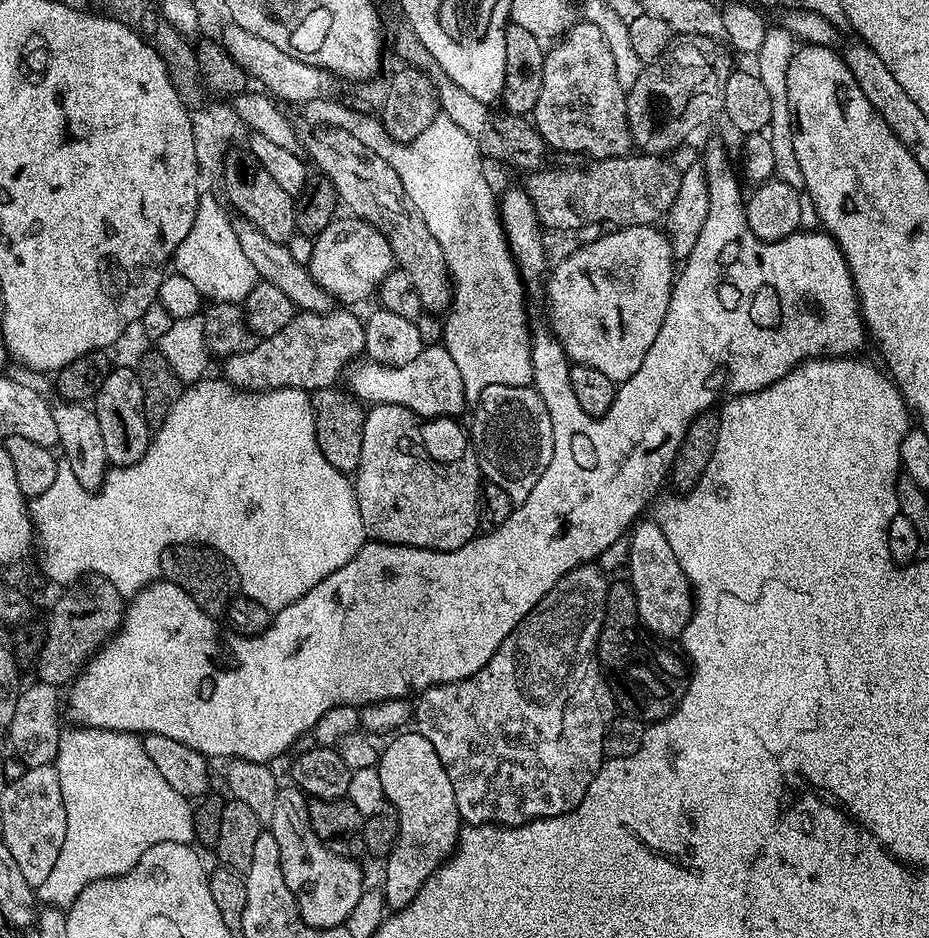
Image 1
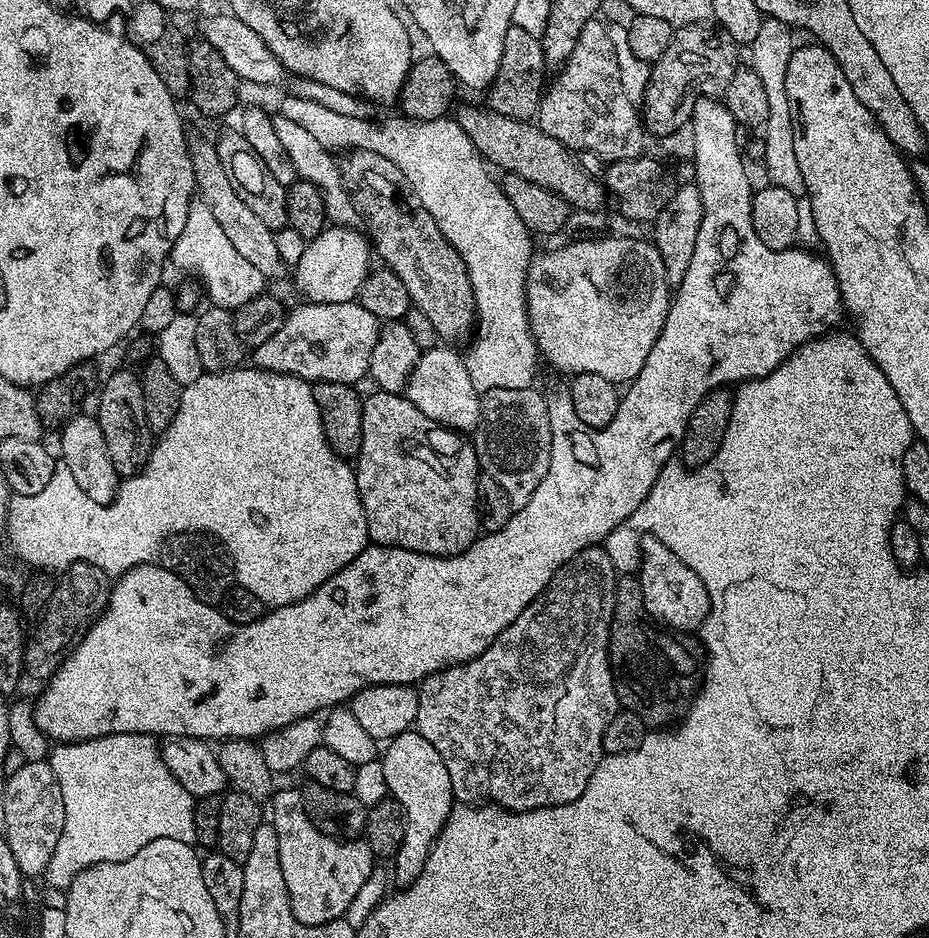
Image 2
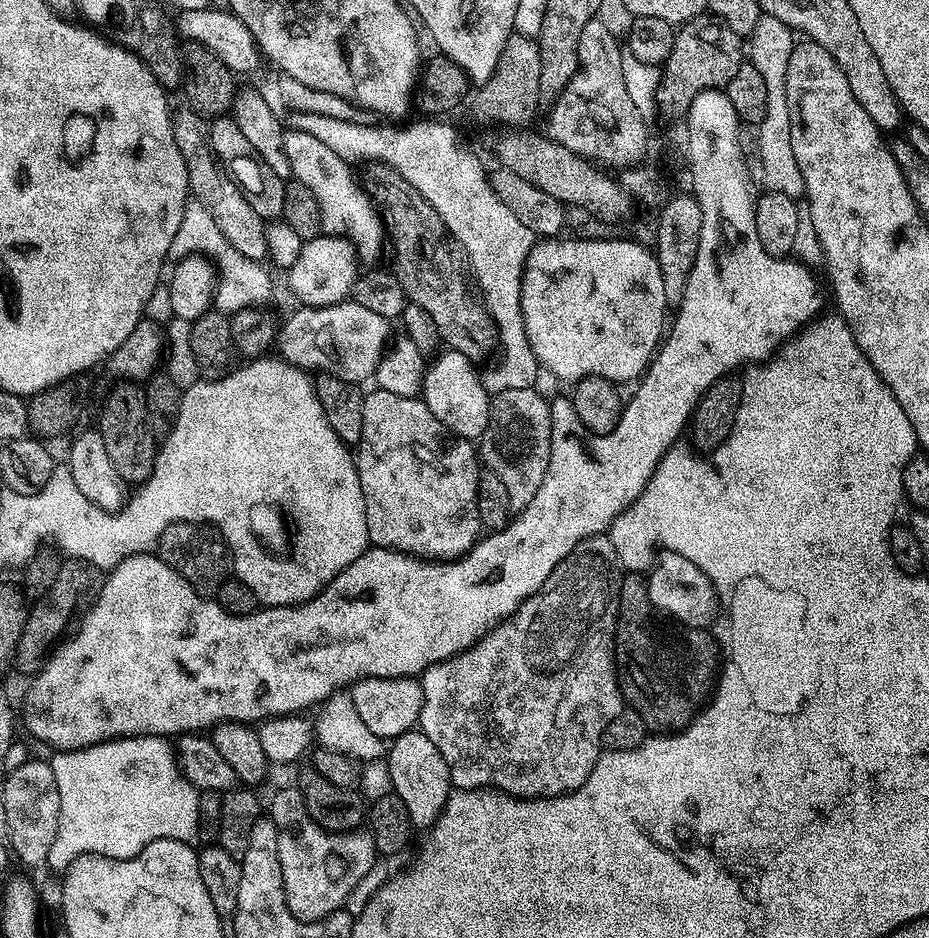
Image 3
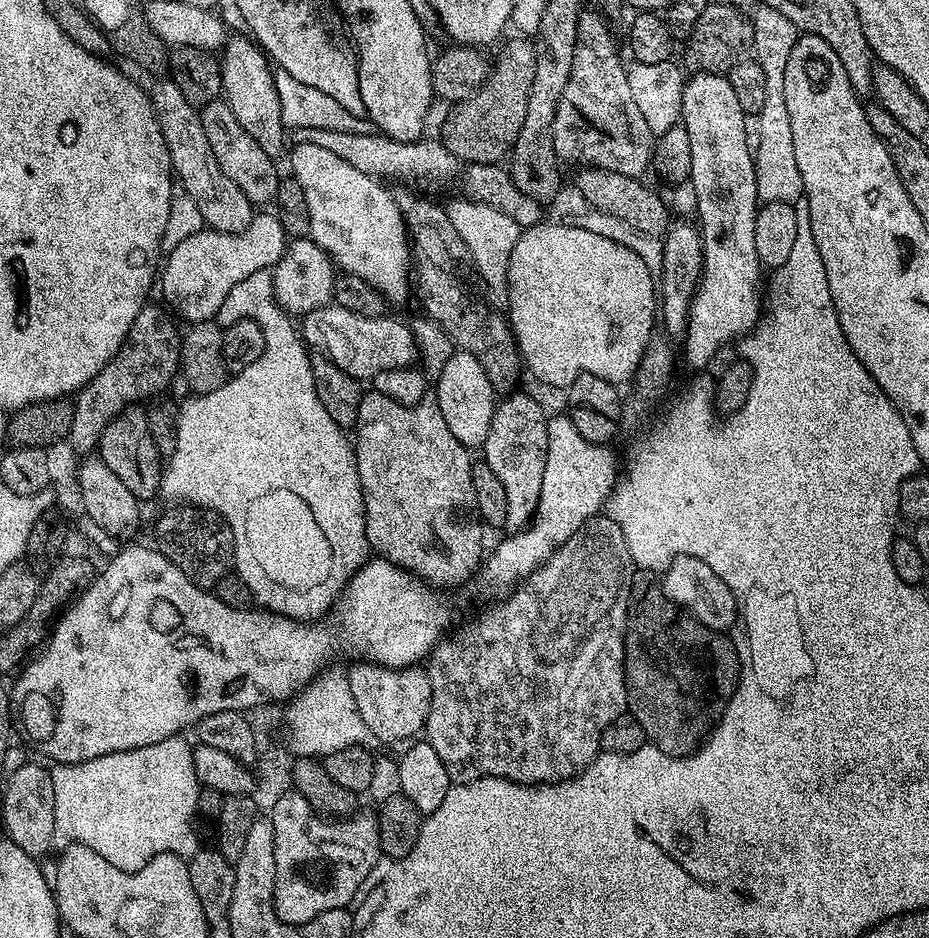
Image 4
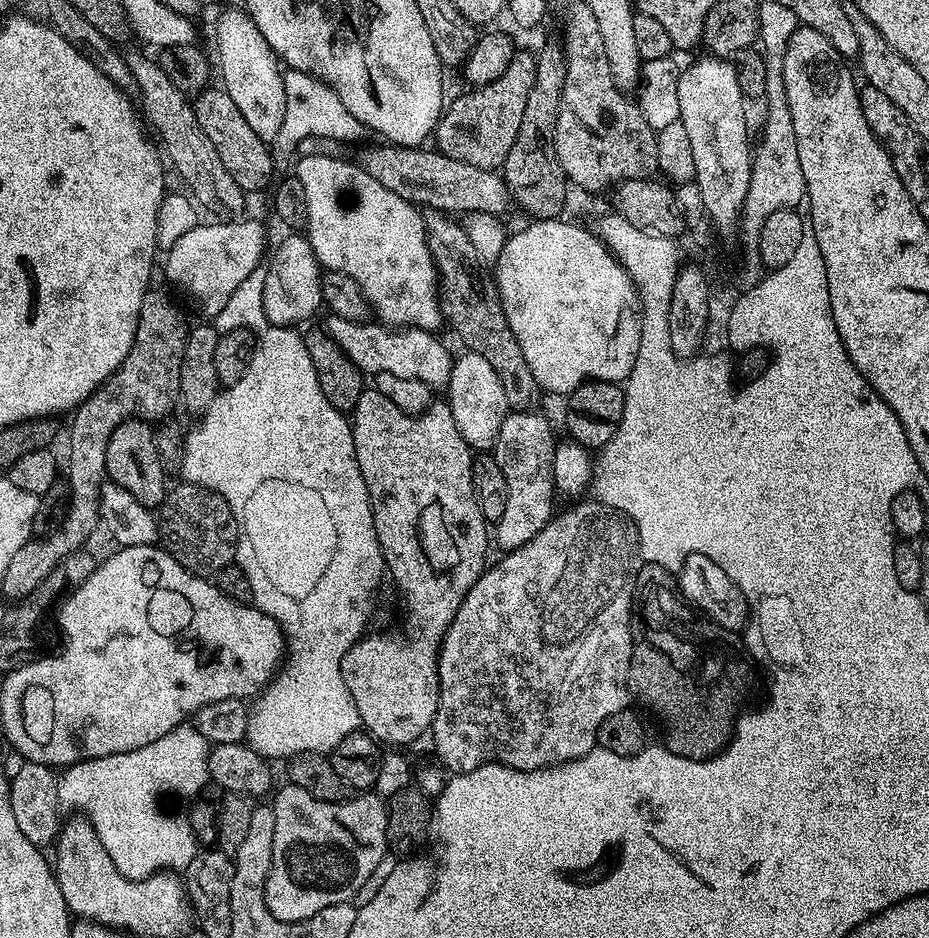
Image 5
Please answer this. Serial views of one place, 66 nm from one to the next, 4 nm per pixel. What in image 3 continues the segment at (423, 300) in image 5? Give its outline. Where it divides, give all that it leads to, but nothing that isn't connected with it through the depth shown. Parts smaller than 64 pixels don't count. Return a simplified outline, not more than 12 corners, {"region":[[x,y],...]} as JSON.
{"region":[[285,131],[295,180],[314,193],[321,229],[361,261],[386,229],[353,165],[310,134]]}

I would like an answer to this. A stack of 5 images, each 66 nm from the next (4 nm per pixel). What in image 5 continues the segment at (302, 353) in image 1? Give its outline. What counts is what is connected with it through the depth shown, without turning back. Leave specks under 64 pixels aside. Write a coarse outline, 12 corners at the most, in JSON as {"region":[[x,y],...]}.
{"region":[[346,322],[326,332],[365,374],[443,389],[453,353],[426,328]]}

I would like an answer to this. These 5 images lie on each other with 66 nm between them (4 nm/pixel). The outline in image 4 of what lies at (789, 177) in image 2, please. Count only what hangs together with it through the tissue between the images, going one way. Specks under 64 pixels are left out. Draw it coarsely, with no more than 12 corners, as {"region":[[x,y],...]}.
{"region":[[751,9],[751,55],[766,74],[755,117],[757,201],[804,195],[784,75],[800,29]]}

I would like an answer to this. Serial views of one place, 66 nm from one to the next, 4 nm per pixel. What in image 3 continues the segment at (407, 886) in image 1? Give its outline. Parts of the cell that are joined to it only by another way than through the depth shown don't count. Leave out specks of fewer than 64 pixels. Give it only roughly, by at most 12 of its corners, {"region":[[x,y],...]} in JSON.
{"region":[[426,734],[395,737],[392,790],[427,830],[453,791],[446,758]]}

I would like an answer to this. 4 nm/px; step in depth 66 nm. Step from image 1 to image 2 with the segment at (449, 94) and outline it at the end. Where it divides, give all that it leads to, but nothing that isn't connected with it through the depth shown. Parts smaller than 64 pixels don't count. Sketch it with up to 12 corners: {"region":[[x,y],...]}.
{"region":[[481,108],[454,119],[489,165],[596,212],[606,188],[539,123]]}

